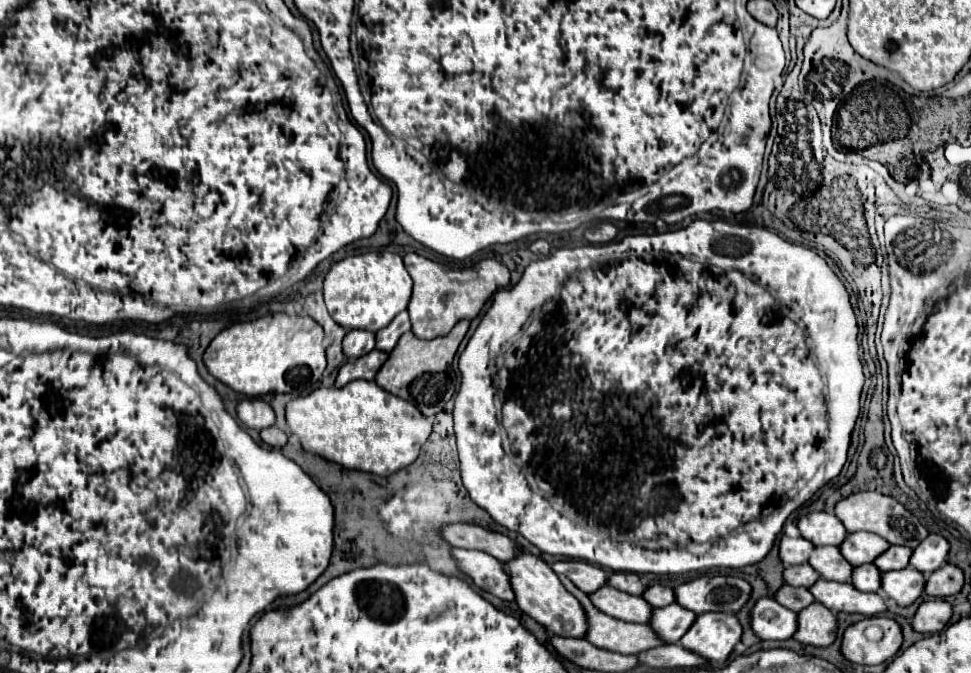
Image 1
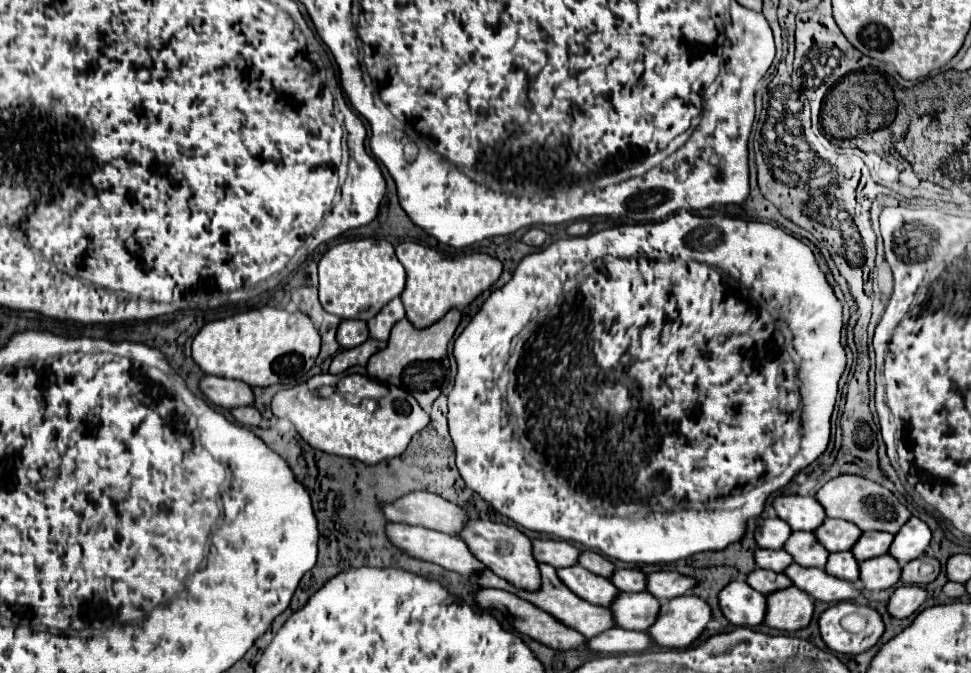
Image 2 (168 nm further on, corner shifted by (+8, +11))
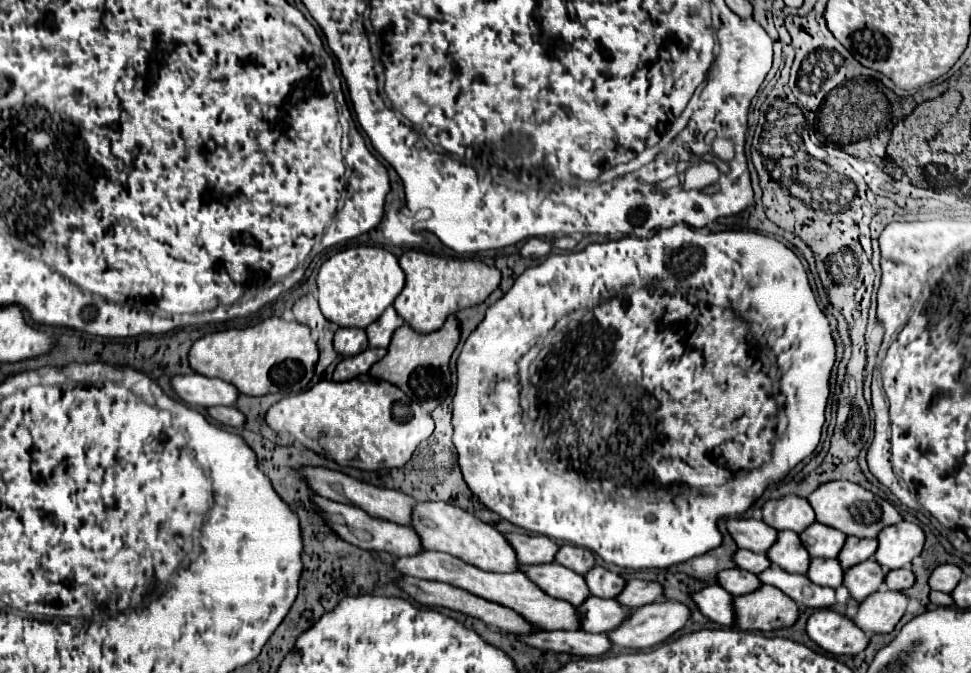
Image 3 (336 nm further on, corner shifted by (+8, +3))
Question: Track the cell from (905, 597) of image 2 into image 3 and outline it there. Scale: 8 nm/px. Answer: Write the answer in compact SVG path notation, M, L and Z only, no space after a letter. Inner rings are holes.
M879 590L859 604L859 612L853 618L855 624L869 632L891 632L907 610L909 598L903 592Z

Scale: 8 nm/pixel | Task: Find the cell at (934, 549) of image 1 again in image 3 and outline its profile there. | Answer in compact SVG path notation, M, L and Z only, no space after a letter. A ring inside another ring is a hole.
M903 520L895 526L881 530L877 540L879 548L875 552L875 560L887 570L897 570L909 566L913 558L921 554L925 544L925 534L921 526Z

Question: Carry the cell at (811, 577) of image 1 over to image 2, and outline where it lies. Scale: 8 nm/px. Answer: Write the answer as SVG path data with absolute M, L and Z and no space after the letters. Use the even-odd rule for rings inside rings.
M757 548L755 550L755 562L757 562L759 568L773 570L773 572L783 572L787 568L787 564L793 562L793 558L785 550L765 550L765 548Z

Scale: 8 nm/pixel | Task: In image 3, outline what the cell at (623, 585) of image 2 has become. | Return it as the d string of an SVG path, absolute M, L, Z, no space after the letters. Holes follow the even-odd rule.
M601 566L587 572L585 580L587 580L587 586L589 586L591 594L599 596L599 598L617 598L621 588L625 588L625 584L627 584L619 574L609 572Z

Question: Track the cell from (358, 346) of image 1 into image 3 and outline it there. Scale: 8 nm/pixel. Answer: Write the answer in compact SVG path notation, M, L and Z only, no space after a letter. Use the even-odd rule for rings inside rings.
M339 328L335 334L335 348L341 356L355 356L357 352L363 352L365 348L369 348L365 330Z

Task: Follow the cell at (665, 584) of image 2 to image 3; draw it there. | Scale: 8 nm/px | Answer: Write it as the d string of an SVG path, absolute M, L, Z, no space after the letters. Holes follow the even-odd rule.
M629 580L617 600L627 608L641 608L641 606L647 606L649 602L663 600L663 596L665 596L665 588L659 582Z

